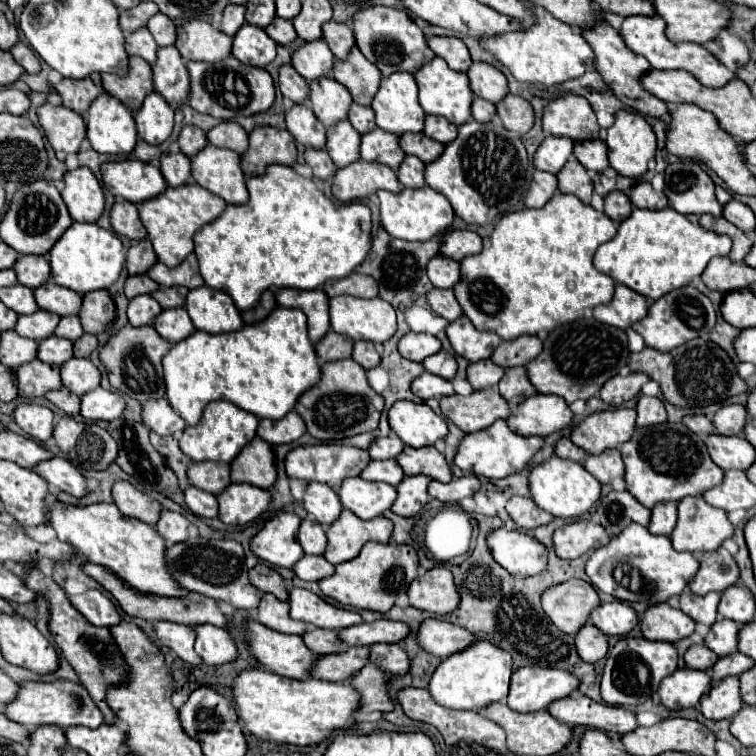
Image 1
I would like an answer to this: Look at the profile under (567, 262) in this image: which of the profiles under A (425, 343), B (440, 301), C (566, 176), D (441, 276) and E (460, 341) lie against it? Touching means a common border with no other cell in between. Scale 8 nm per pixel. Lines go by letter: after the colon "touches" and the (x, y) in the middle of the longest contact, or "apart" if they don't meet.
A: apart
B: touches (458, 302)
C: touches (575, 196)
D: touches (459, 275)
E: touches (482, 330)

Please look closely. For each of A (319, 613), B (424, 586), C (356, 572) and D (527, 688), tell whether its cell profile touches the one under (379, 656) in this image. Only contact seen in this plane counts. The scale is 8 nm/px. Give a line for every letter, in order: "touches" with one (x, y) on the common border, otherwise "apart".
A: apart
B: apart
C: apart
D: apart

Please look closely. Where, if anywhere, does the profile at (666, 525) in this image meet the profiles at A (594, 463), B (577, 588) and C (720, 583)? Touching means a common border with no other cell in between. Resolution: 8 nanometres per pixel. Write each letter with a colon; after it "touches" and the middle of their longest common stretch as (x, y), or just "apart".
A: apart
B: apart
C: apart

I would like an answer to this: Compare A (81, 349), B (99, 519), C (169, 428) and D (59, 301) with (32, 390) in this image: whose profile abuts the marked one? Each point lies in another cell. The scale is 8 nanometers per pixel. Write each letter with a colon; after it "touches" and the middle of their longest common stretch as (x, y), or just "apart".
A: apart
B: apart
C: apart
D: apart

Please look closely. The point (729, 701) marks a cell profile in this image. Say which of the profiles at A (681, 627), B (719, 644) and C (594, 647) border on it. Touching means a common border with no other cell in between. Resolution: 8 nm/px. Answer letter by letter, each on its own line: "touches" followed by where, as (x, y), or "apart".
A: apart
B: apart
C: apart

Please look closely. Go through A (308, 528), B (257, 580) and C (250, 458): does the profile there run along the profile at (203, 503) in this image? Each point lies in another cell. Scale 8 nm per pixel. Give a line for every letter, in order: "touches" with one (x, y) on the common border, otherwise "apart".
A: apart
B: apart
C: apart

